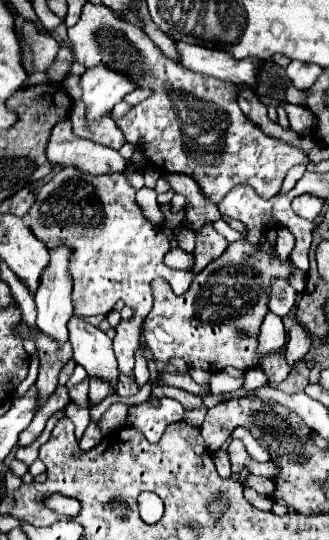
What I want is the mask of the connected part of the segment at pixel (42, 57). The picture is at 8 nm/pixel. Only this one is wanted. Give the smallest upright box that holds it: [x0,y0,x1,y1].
[21,20,59,72]

